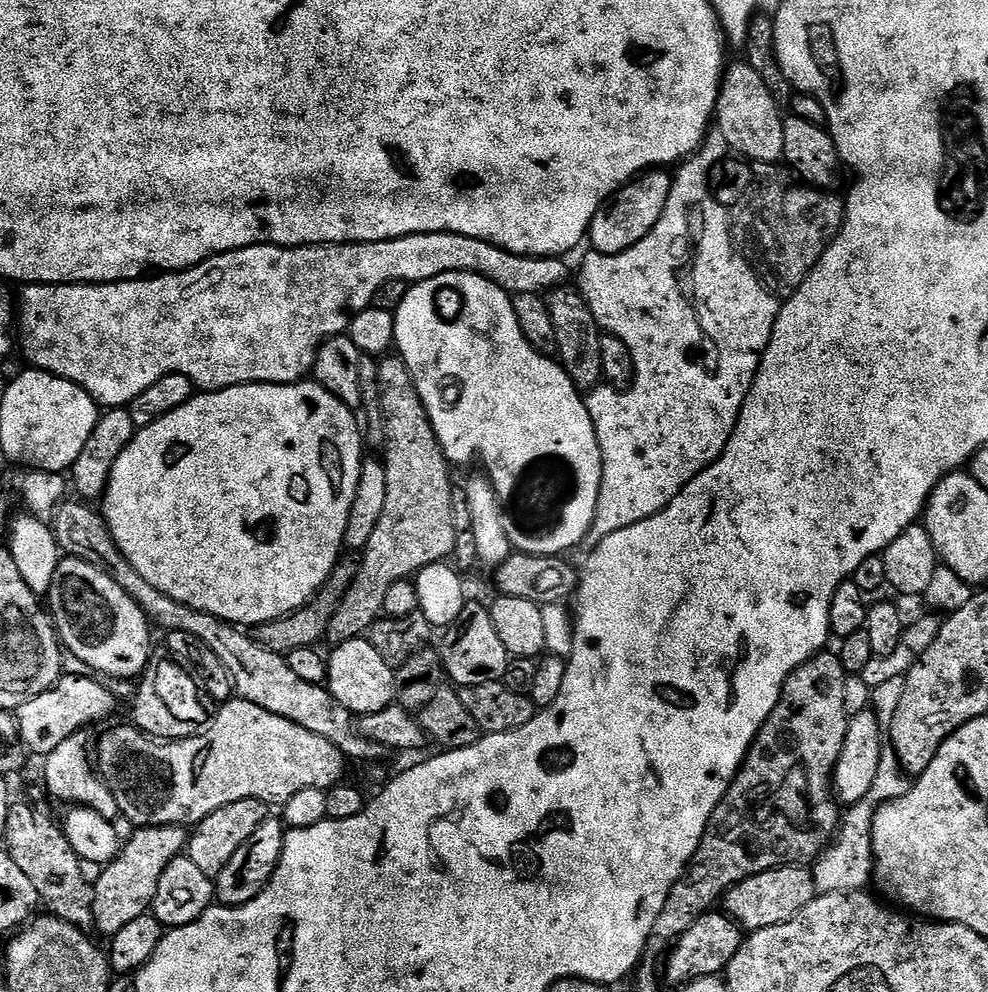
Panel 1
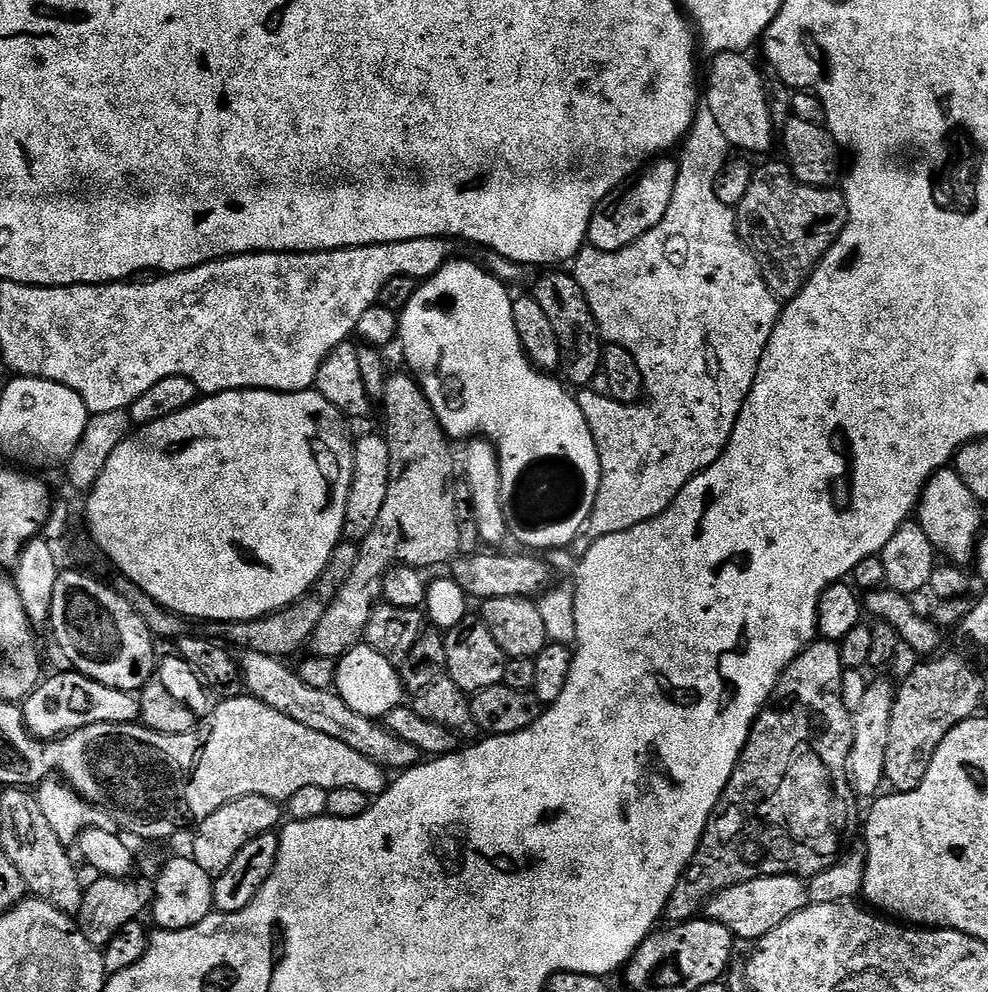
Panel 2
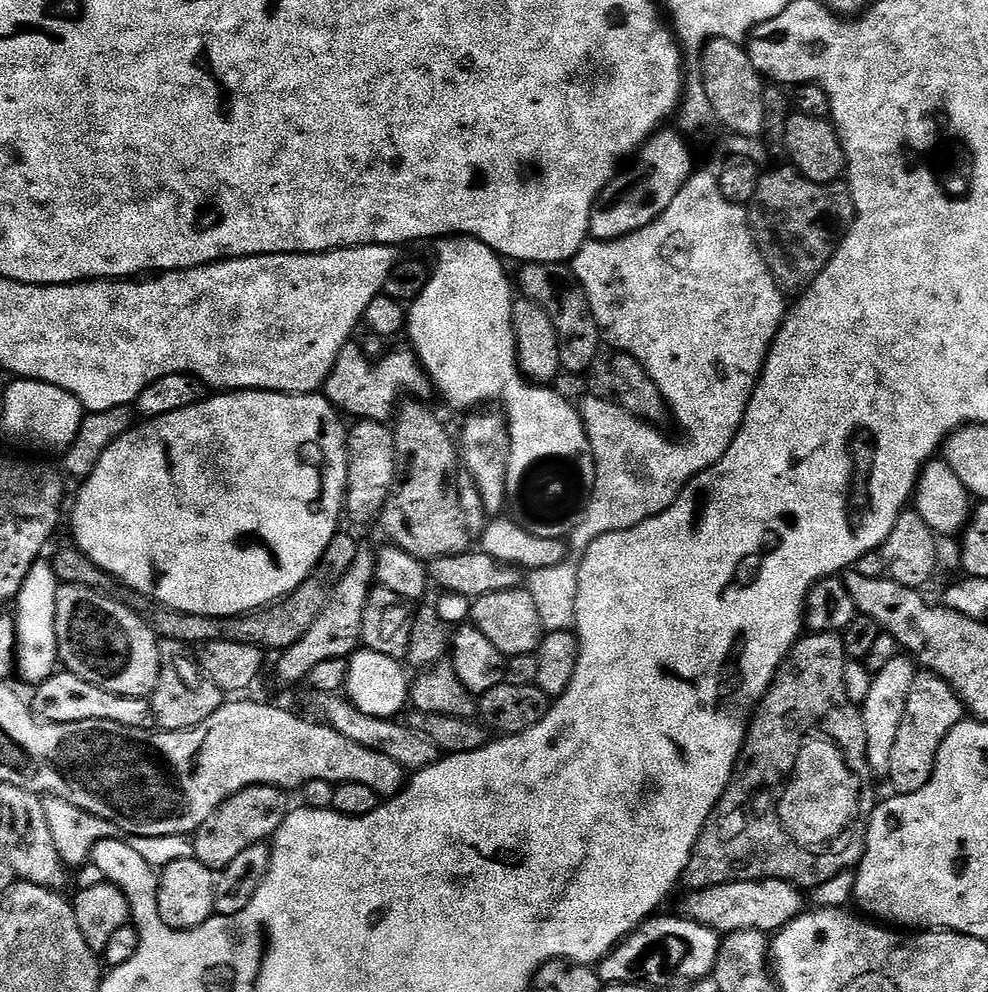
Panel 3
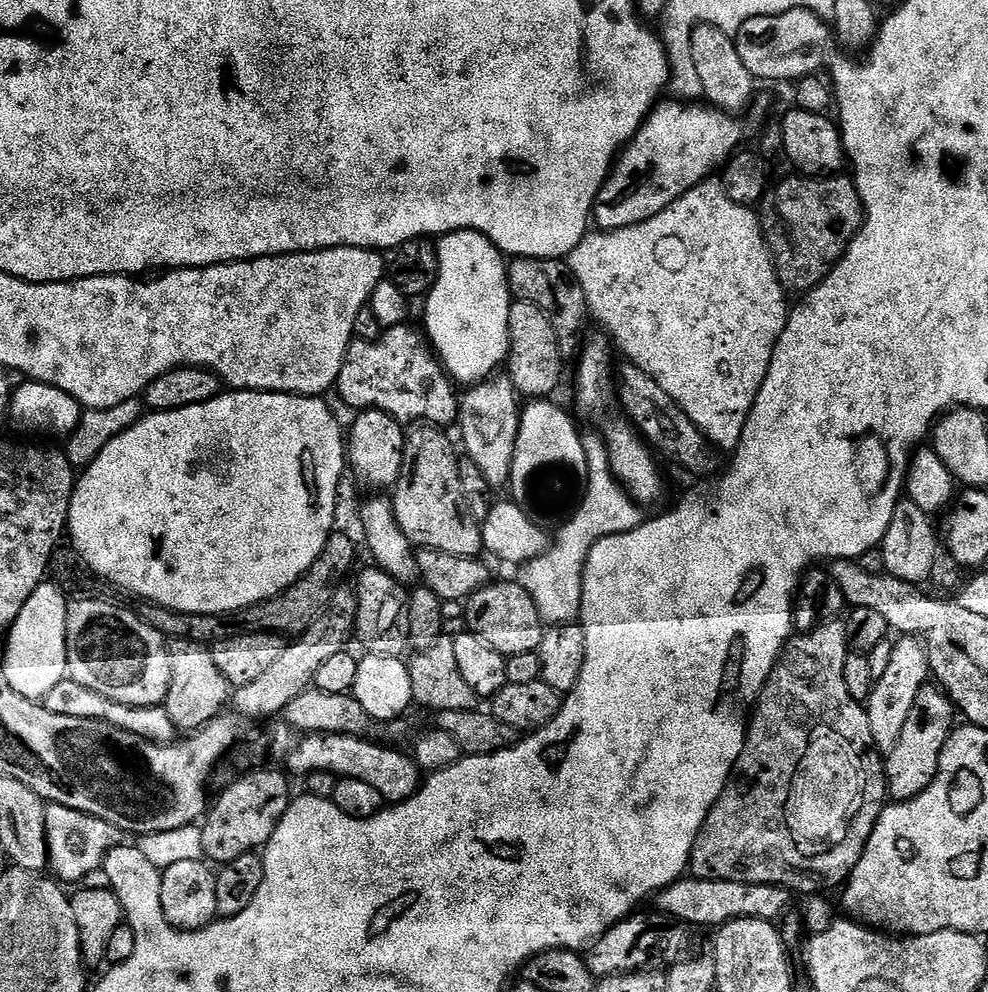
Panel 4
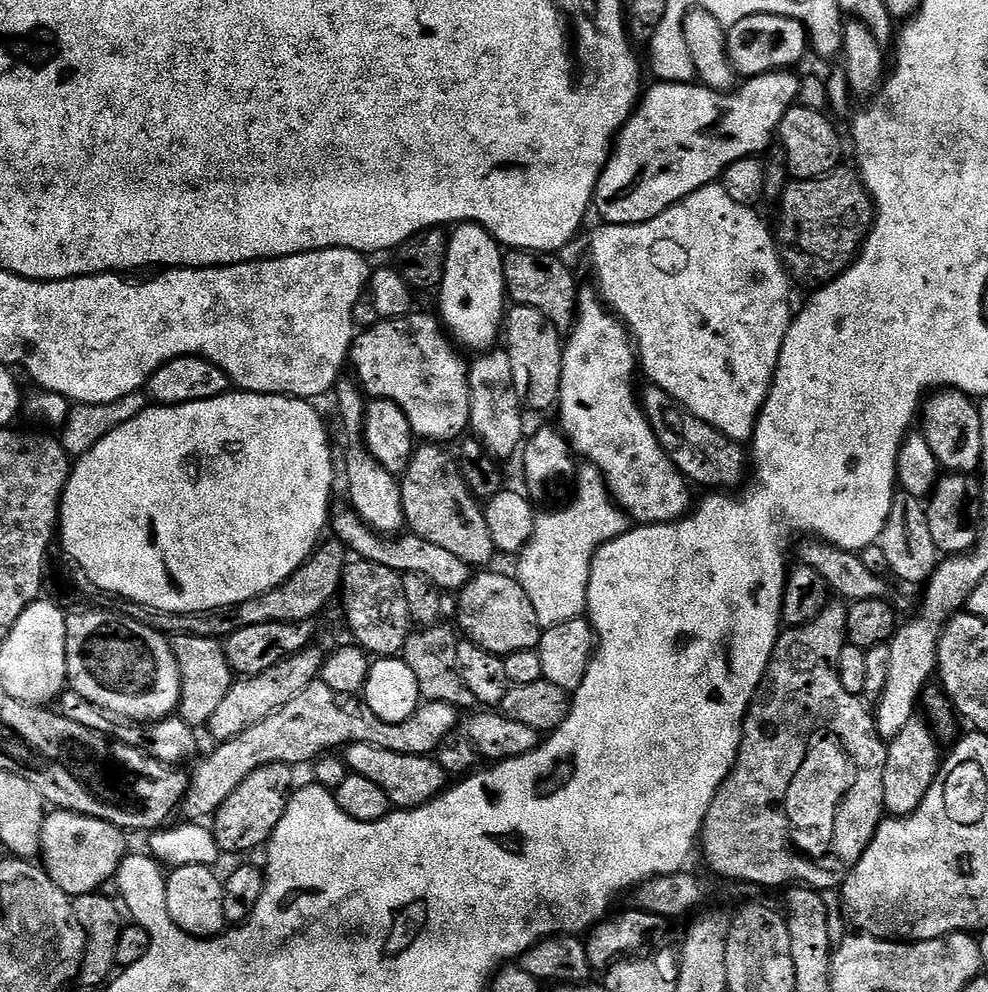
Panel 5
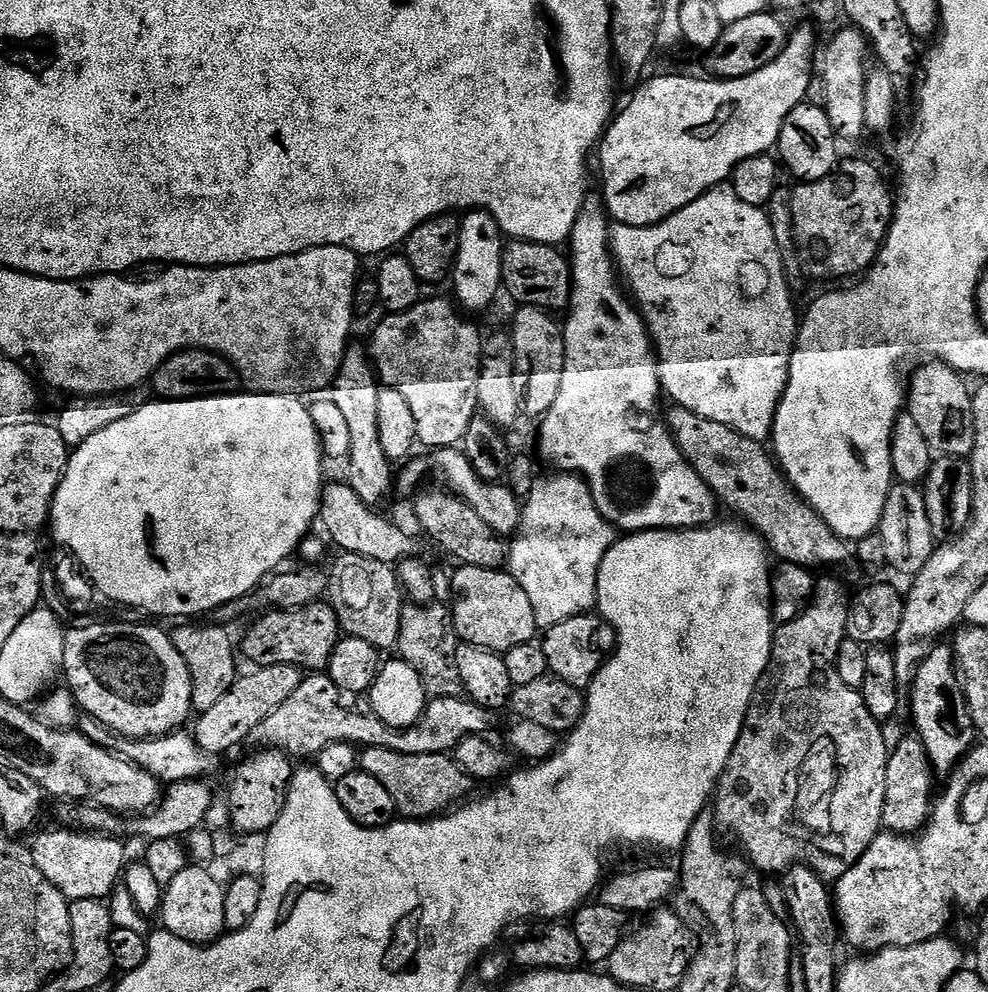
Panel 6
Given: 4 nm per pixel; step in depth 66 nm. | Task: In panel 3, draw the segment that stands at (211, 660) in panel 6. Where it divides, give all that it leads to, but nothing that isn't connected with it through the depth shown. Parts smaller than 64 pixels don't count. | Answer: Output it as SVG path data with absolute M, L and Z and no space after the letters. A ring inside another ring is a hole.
M172 651L176 652L163 653L158 686L152 691L150 699L155 723L165 732L181 732L206 722L206 718L225 703L226 696L209 676L204 675L199 663L184 653L187 651Z

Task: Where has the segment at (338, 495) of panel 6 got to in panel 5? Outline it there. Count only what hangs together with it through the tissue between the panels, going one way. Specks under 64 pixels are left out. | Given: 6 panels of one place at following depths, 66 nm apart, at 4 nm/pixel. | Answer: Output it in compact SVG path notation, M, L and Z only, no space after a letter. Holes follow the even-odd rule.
M345 510L331 517L330 532L339 540L353 557L378 562L378 566L386 566L401 574L418 574L426 577L441 593L459 593L468 585L474 575L473 565L462 562L462 558L450 554L450 550L442 546L434 546L434 542L426 542L426 538L418 538L411 534L400 534L395 538L374 531L358 513Z

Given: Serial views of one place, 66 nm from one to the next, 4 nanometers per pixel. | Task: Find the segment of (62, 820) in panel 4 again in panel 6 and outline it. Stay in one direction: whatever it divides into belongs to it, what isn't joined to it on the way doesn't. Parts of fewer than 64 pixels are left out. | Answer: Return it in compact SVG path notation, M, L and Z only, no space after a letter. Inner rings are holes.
M60 828L57 832L44 832L32 844L32 853L30 859L38 870L46 877L62 895L70 902L74 900L104 900L111 897L116 892L122 877L126 872L126 863L124 864L124 848L119 839L95 832L86 832L83 830L71 830Z

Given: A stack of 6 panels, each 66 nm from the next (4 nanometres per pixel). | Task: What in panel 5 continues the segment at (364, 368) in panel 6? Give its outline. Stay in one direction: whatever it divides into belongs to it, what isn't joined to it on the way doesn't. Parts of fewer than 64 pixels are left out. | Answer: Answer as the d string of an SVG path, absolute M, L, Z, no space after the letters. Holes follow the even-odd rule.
M352 378L337 380L334 389L336 408L344 419L344 432L348 435L348 457L344 460L344 476L348 479L348 500L351 511L362 517L370 527L383 535L395 537L406 528L402 510L400 480L388 472L368 453L364 444L364 410L366 397L359 384Z

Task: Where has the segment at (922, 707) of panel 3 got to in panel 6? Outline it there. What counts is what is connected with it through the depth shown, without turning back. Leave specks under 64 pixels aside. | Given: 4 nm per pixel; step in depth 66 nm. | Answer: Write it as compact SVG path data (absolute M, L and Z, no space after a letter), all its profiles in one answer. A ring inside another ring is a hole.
M908 734L889 751L886 766L886 802L882 802L882 825L897 834L916 834L925 827L932 814L934 769L926 754L926 746L915 734Z

